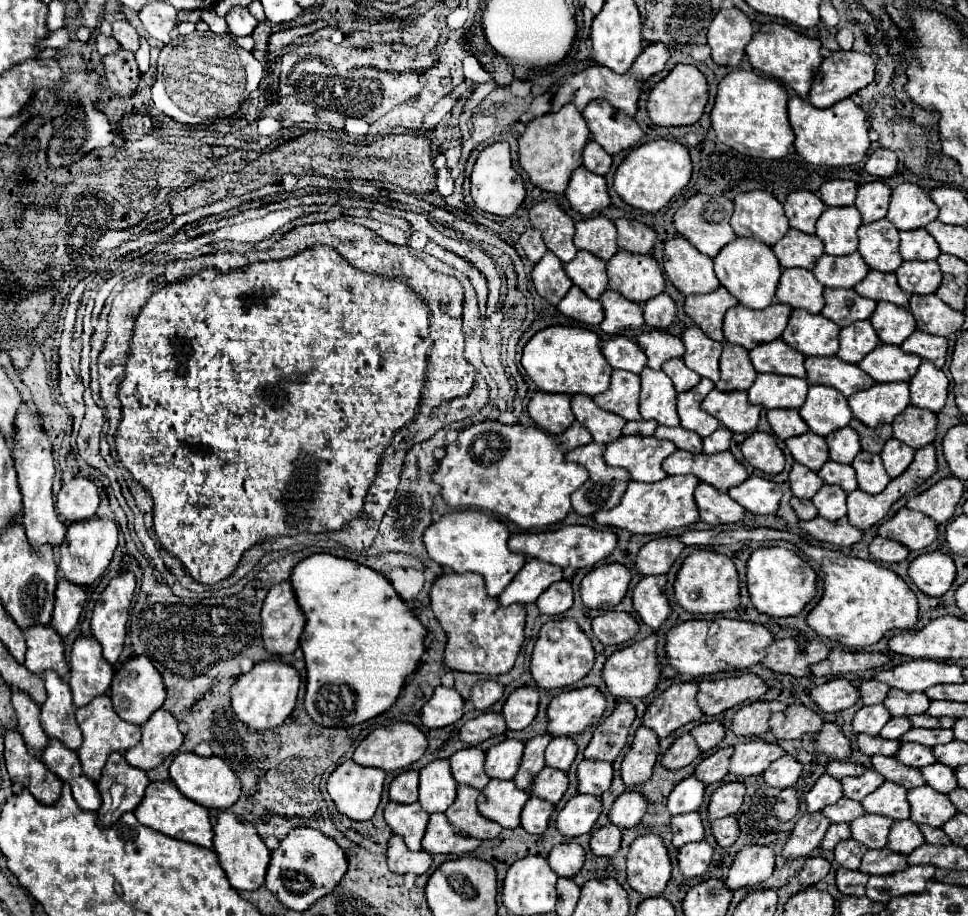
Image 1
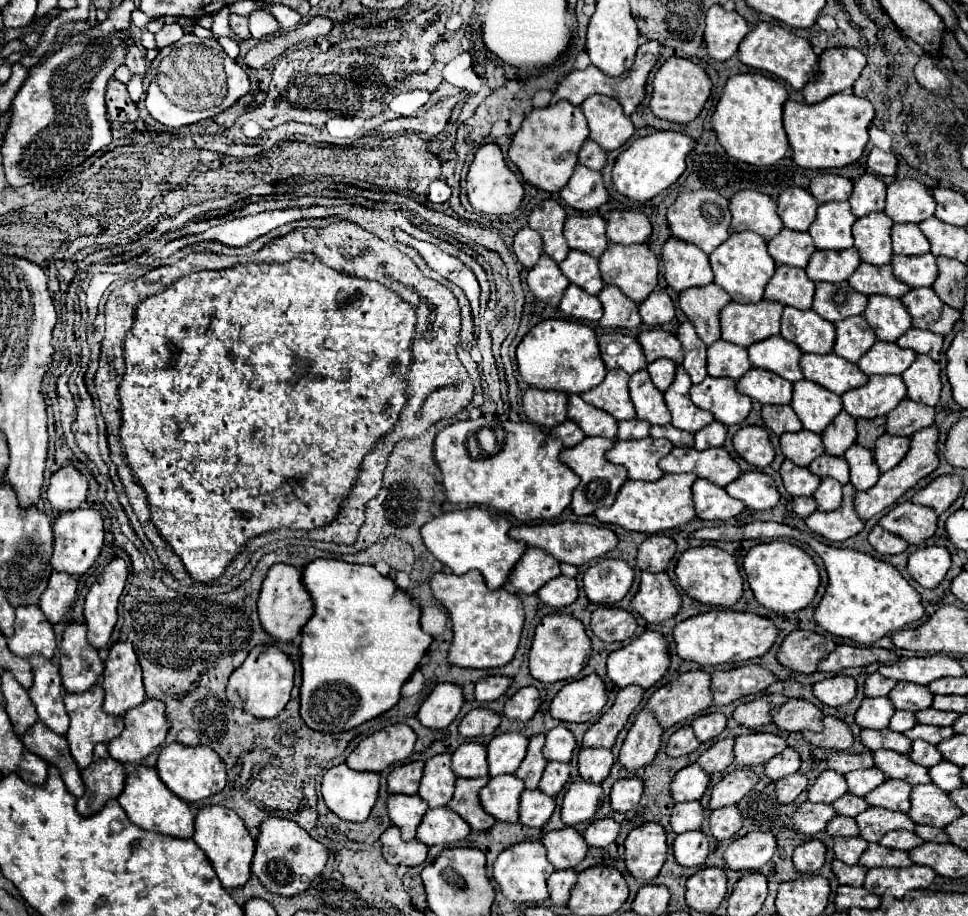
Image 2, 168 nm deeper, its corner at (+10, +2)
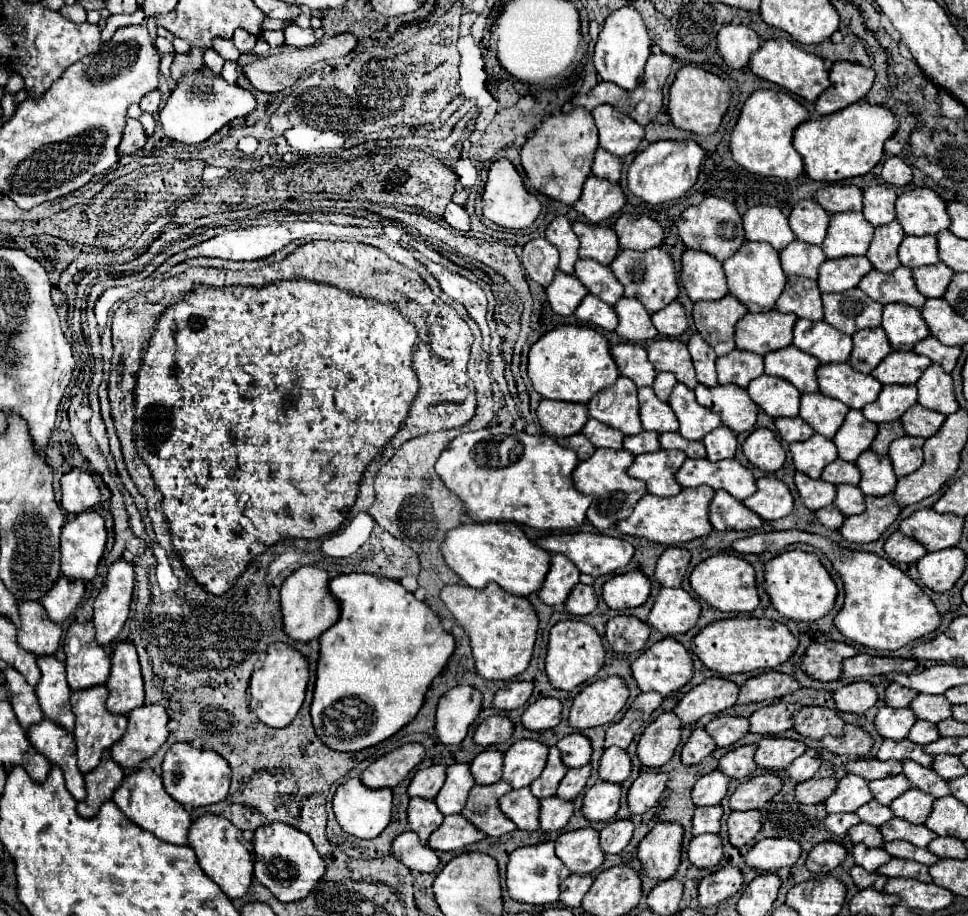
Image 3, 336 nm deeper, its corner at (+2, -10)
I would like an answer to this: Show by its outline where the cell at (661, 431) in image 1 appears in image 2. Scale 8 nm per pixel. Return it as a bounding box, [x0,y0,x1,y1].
[650,424,694,448]

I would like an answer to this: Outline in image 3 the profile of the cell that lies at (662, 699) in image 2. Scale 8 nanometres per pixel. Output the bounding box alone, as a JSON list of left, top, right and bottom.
[674,678,740,726]

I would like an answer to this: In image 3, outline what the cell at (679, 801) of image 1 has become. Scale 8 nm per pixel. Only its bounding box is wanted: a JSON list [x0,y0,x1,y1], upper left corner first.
[692,770,730,806]

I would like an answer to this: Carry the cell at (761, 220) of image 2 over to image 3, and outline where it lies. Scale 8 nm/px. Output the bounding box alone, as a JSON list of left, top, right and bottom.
[742,206,796,252]

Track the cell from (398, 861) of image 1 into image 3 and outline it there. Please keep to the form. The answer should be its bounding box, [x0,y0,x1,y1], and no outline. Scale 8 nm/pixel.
[392,832,440,872]

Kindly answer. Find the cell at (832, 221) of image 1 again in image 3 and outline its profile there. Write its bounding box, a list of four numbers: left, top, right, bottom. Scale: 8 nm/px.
[822,212,874,258]

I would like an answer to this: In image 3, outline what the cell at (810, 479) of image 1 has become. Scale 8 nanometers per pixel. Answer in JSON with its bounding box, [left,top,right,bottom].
[794,472,836,510]

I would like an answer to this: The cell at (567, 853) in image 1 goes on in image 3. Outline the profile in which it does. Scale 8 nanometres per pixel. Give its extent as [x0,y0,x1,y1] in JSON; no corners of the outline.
[556,828,606,874]

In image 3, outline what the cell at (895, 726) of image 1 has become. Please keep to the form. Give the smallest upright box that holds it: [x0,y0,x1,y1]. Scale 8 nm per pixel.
[908,720,940,746]

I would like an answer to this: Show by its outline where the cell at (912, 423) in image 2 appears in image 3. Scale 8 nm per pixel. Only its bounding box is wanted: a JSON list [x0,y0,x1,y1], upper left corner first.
[902,404,946,438]

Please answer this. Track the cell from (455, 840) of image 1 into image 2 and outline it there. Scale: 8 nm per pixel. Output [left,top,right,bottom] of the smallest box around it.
[416,808,470,846]

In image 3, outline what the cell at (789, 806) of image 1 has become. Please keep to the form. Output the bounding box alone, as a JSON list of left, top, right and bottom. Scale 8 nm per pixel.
[796,778,838,804]

